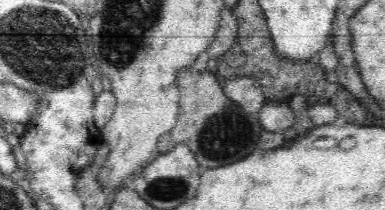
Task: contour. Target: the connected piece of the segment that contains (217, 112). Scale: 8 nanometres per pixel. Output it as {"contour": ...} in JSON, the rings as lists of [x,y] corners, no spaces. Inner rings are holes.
{"contour":[[[193,67],[184,68],[179,71],[176,87],[180,93],[178,120],[158,146],[159,154],[170,153],[180,144],[187,145],[198,164],[207,170],[241,161],[258,149],[257,143],[263,131],[259,119],[227,98],[215,75],[209,71],[199,73]]]}

